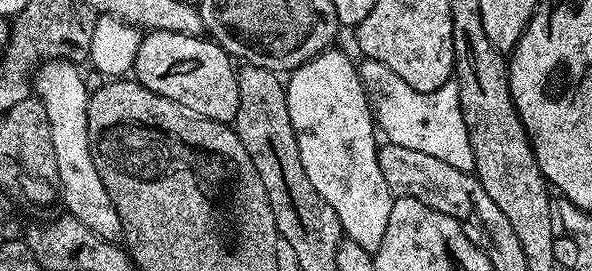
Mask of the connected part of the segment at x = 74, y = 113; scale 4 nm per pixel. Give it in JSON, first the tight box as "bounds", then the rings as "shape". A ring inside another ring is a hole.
{"bounds":[32,60,119,231],"shape":[[[43,60],[37,66],[32,77],[32,89],[37,100],[44,103],[44,111],[48,111],[48,123],[52,127],[52,147],[56,147],[56,167],[60,171],[61,204],[66,204],[65,212],[71,217],[80,219],[89,229],[106,231],[105,229],[119,228],[118,213],[112,207],[112,199],[108,199],[108,191],[96,171],[96,163],[92,159],[92,151],[88,143],[88,103],[90,93],[78,74],[79,66],[68,60]]]}

